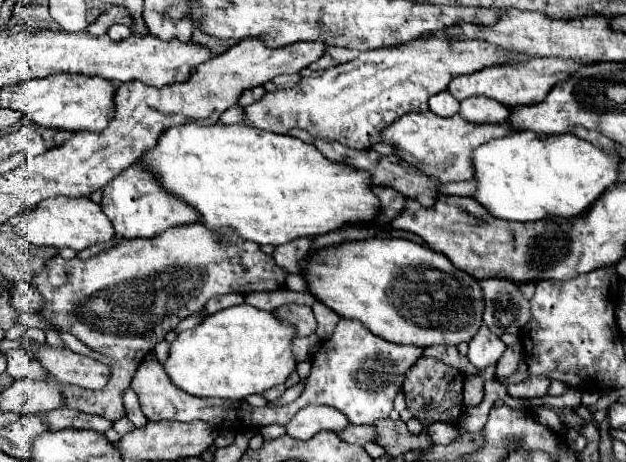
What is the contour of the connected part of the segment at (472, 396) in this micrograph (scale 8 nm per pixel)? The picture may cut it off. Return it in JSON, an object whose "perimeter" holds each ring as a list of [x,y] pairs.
{"perimeter":[[[466,377],[464,381],[464,405],[478,405],[484,397],[484,379],[482,377]]]}

